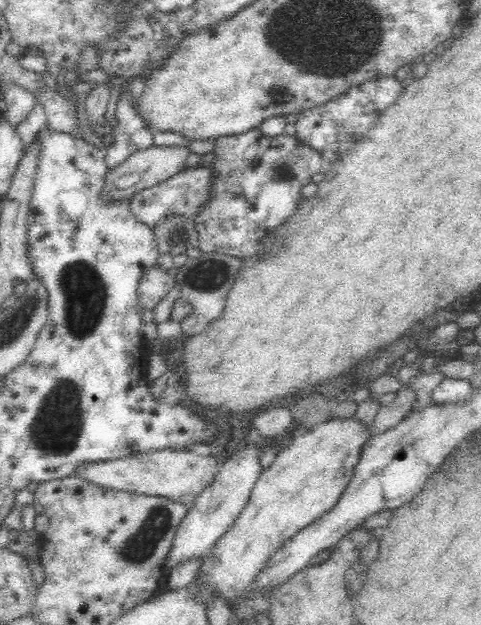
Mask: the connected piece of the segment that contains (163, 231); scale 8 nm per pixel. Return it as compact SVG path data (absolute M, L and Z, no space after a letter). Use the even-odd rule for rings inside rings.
M168 212L150 228L159 255L164 254L174 258L190 248L198 247L195 220L183 214Z

